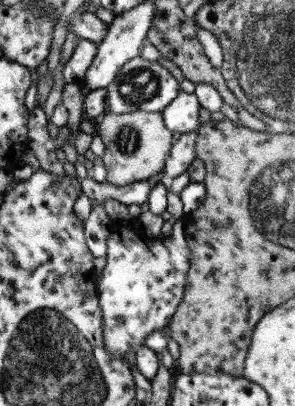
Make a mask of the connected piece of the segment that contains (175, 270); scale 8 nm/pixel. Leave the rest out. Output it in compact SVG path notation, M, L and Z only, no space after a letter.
M133 217L127 221L111 220L108 226L110 231L107 243L106 266L98 273L97 291L99 304L103 317L104 349L110 357L124 360L128 351L135 351L139 346L144 346L144 339L161 330L171 322L171 317L176 313L186 287L186 275L190 269L192 252L187 242L185 233L185 217L173 221L172 233L167 239L162 237L148 237L142 229L139 219Z

